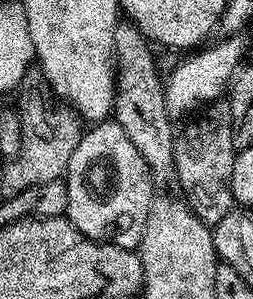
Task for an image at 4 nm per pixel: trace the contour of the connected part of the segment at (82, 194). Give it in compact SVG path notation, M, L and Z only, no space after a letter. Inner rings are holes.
M103 120L93 123L89 129L87 134L85 131L79 137L68 160L68 168L64 175L68 192L65 217L70 219L79 232L94 242L107 242L125 250L137 251L142 244L148 212L154 199L154 180L150 177L150 169L144 156L136 152L136 144L128 140L128 132L124 132L124 128L118 122Z

